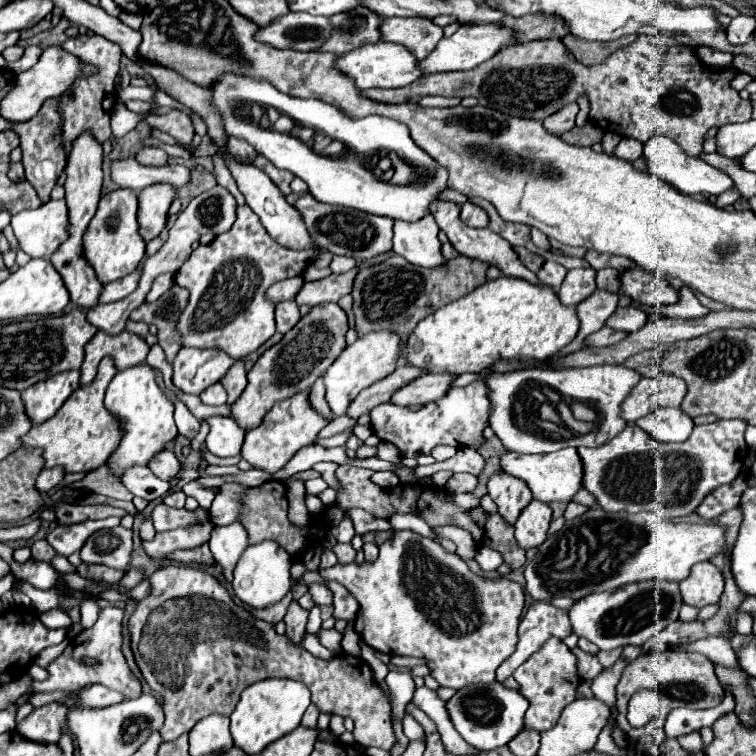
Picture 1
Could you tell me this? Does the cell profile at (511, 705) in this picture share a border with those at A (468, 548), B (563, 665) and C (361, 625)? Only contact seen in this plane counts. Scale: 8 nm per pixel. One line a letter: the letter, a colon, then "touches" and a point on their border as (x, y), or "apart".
A: apart
B: touches (528, 706)
C: touches (476, 683)

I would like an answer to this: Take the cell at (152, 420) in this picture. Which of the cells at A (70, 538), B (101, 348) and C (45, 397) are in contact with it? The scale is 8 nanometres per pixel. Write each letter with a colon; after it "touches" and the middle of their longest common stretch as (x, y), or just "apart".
A: apart
B: touches (131, 367)
C: apart

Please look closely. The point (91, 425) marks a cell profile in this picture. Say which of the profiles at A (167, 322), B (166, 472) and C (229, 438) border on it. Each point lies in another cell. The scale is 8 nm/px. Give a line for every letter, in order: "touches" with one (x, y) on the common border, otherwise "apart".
A: apart
B: apart
C: apart

